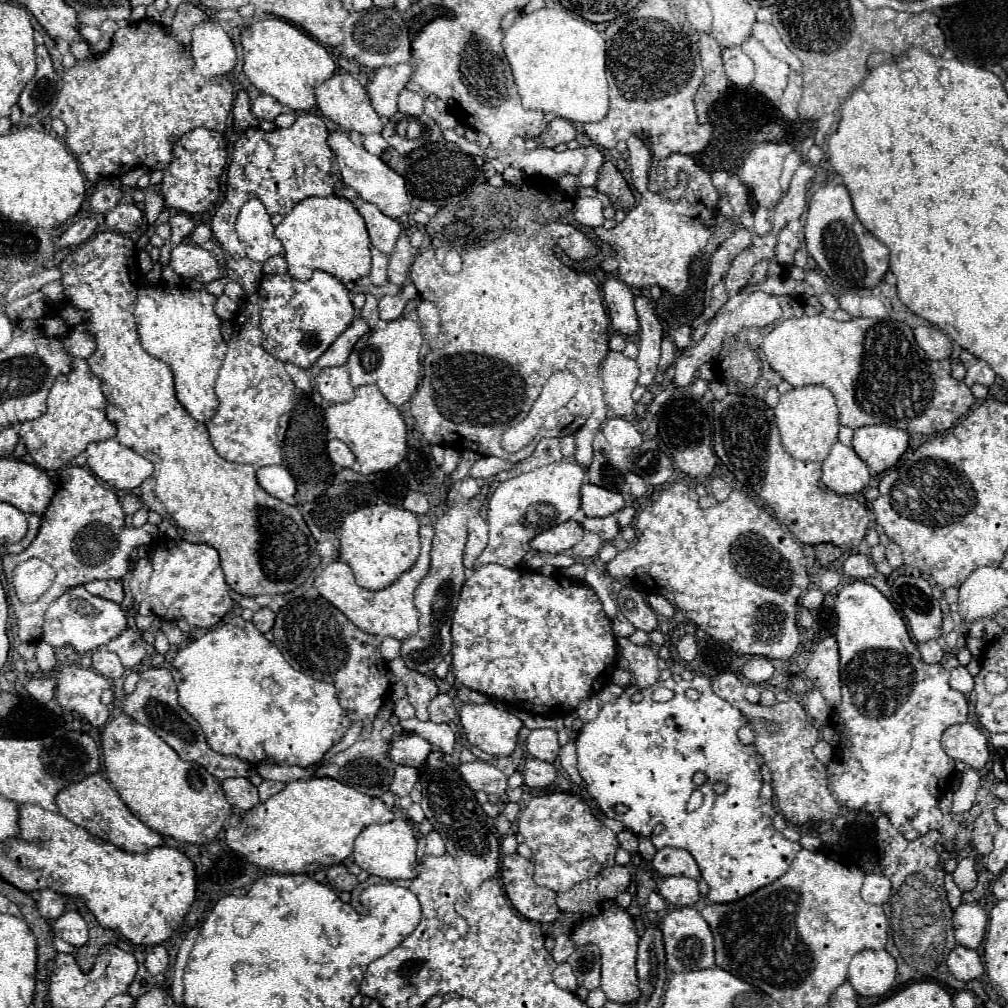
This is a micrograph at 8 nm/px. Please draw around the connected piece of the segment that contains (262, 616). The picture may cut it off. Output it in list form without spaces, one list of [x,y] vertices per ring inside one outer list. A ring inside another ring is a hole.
[[[259,608],[255,614],[253,614],[253,626],[257,626],[259,632],[267,632],[273,628],[273,620],[275,620],[275,614],[271,608]]]

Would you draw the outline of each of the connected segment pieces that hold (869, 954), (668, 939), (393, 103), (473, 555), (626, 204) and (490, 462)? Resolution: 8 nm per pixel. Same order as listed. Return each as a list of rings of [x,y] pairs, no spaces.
[[[861,950],[853,956],[847,980],[863,996],[881,996],[895,982],[895,960],[887,950]]]
[[[681,906],[681,908],[671,910],[663,918],[661,934],[663,934],[663,944],[665,944],[667,966],[671,970],[683,972],[683,970],[697,970],[697,968],[713,966],[713,930],[695,906]]]
[[[413,64],[379,68],[375,72],[371,82],[367,84],[367,92],[369,92],[371,106],[379,116],[389,118],[397,112],[397,94],[407,84],[411,72],[413,72]]]
[[[473,516],[469,520],[469,538],[463,554],[465,570],[475,570],[475,562],[487,546],[487,522],[481,516]]]
[[[605,162],[601,168],[599,168],[599,178],[597,178],[597,184],[595,184],[595,190],[605,194],[609,200],[611,200],[611,206],[615,210],[631,210],[633,204],[635,204],[635,198],[627,186],[627,182],[623,180],[621,172],[611,164],[611,162]]]
[[[483,456],[471,466],[471,476],[477,480],[487,480],[497,476],[503,470],[513,470],[513,468],[515,468],[515,462],[509,462],[499,456]]]

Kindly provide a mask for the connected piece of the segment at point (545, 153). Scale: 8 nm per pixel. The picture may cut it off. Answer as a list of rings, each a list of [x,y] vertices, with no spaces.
[[[537,146],[529,152],[509,152],[509,164],[523,168],[527,174],[541,174],[547,178],[557,180],[559,176],[573,174],[577,176],[583,170],[585,164],[585,148],[567,148],[563,152],[557,152],[553,148]]]

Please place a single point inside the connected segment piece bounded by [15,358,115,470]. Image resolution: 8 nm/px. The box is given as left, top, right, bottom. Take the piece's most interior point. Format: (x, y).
(75, 417)

